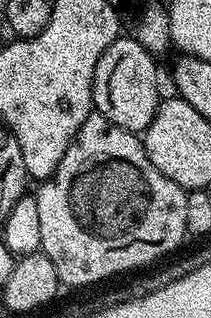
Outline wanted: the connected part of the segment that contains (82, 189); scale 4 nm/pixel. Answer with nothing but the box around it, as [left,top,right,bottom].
[34,113,188,288]

